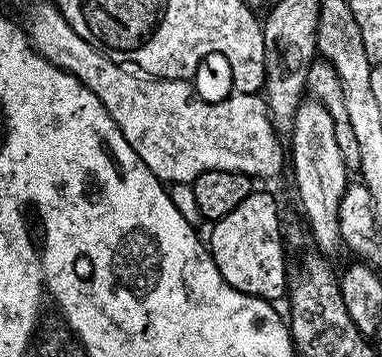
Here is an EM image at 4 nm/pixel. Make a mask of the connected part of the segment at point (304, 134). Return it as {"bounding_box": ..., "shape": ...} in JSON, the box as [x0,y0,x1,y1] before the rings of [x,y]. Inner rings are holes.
{"bounding_box":[291,97,347,256],"shape":[[[306,97],[295,112],[291,131],[291,166],[293,162],[293,182],[297,185],[297,198],[301,201],[301,210],[309,221],[309,230],[313,233],[313,242],[322,255],[330,256],[342,249],[339,232],[339,200],[347,185],[347,171],[343,152],[335,140],[335,122],[322,102]]]}

